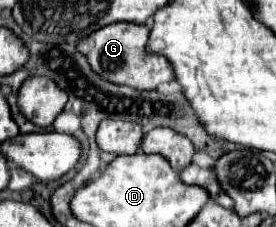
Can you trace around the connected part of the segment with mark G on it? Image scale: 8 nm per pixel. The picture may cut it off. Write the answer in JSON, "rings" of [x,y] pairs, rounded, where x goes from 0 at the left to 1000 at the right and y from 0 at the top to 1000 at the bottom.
{"rings":[[[402,101],[395,119],[373,119],[366,137],[344,137],[322,154],[322,172],[293,172],[279,189],[279,216],[322,260],[322,286],[351,330],[373,348],[395,348],[424,374],[460,374],[504,401],[547,401],[576,366],[627,348],[627,304],[612,269],[598,269],[583,242],[525,242],[525,189],[540,163],[540,128],[525,110],[489,101]]]}

